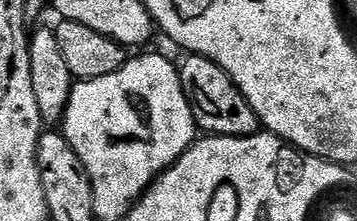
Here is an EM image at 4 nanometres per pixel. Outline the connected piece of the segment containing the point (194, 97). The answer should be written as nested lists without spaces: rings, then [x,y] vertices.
[[[188,55],[183,58],[179,70],[182,91],[190,103],[197,126],[205,134],[218,137],[252,137],[255,133],[261,132],[262,126],[258,115],[254,115],[242,91],[238,91],[230,75],[226,75],[226,71],[218,67],[218,63],[205,57]]]

